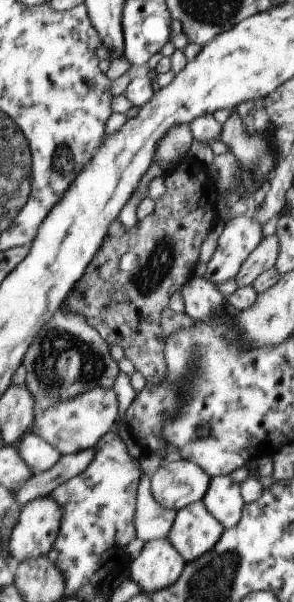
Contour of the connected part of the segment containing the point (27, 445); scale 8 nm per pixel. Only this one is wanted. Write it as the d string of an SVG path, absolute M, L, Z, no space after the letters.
M27 432L17 445L17 451L25 463L31 467L31 473L38 474L51 469L62 456L60 451L41 439L39 435Z

